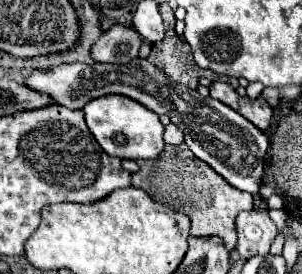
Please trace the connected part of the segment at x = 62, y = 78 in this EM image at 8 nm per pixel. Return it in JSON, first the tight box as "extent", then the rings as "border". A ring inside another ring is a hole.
{"extent":[23,60,269,210],"border":[[[133,60],[131,64],[61,64],[49,70],[35,70],[23,82],[27,88],[35,88],[35,92],[43,92],[55,100],[55,104],[83,110],[83,106],[105,94],[125,94],[155,114],[167,114],[175,126],[185,132],[185,144],[189,150],[203,162],[207,162],[217,174],[225,180],[235,180],[235,188],[247,190],[255,198],[255,210],[265,210],[259,196],[259,184],[263,176],[263,158],[269,146],[267,136],[253,126],[247,118],[243,118],[233,108],[225,106],[211,96],[203,98],[197,90],[191,90],[183,84],[177,84],[157,66],[147,60]]]}

